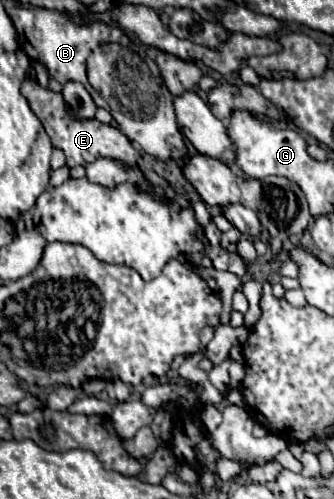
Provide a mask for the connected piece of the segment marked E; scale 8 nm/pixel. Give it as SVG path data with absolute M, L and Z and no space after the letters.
M26 78L22 84L22 96L28 100L32 112L40 118L40 122L44 124L46 134L52 140L54 148L60 148L66 154L66 166L86 166L90 162L94 162L96 158L108 156L108 158L120 158L120 162L132 162L132 166L136 166L138 162L138 152L132 148L130 140L124 138L124 134L120 134L118 128L110 126L110 124L102 124L94 118L90 120L78 120L72 118L66 110L66 102L62 98L60 92L52 92L48 88L42 88L36 80Z

